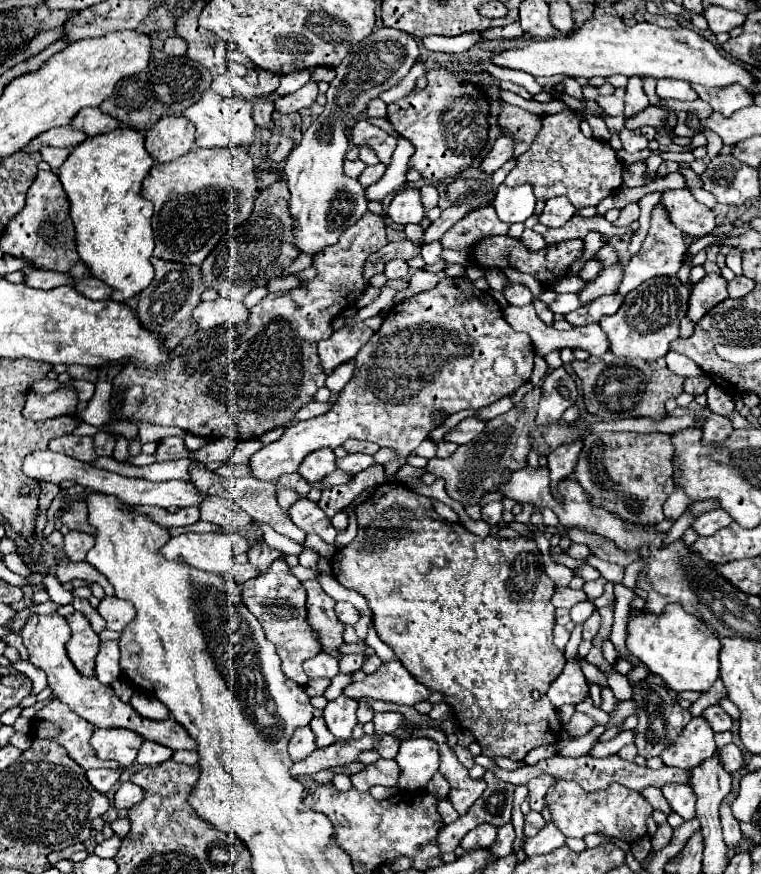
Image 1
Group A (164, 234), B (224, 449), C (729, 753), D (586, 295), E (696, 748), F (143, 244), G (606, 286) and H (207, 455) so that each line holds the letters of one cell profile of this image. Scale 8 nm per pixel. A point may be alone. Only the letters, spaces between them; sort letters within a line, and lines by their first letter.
A
B H
C
D G
E
F

